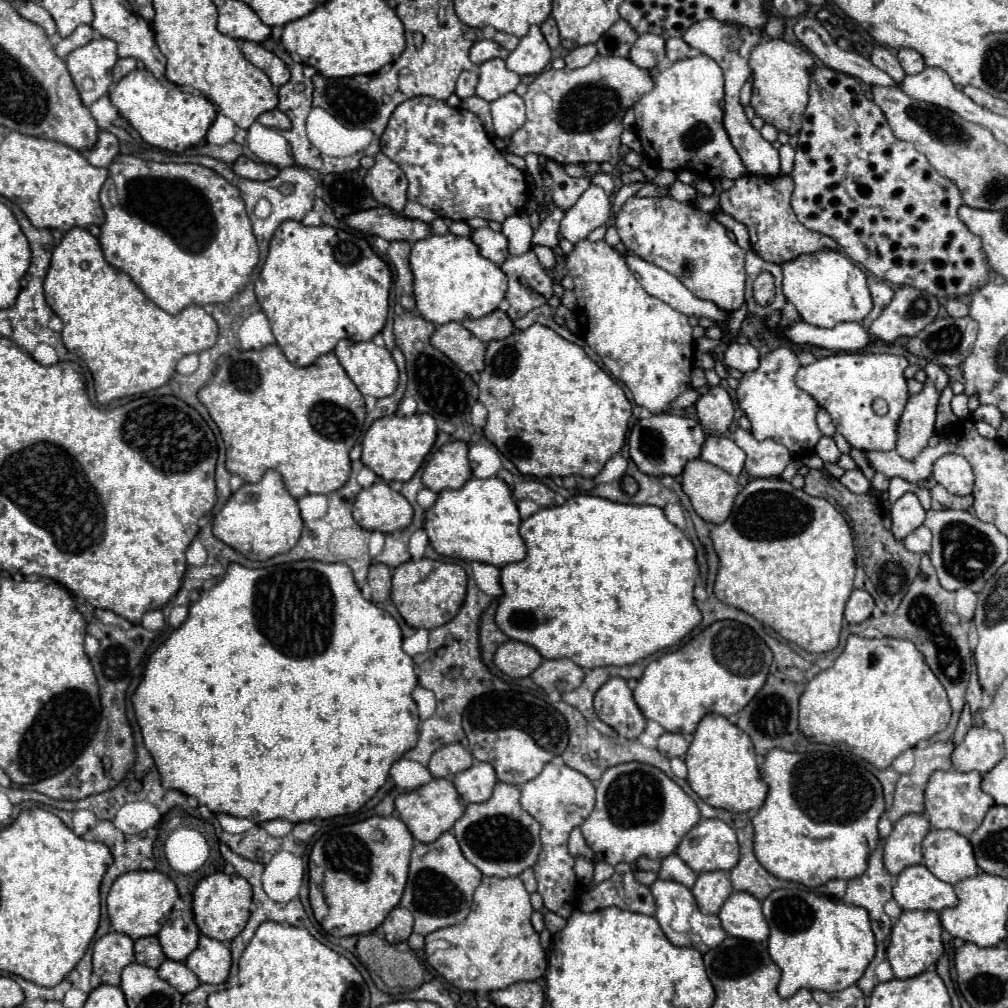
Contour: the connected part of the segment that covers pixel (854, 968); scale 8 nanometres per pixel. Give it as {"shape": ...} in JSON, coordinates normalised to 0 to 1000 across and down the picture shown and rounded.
{"shape":[[[772,882],[762,888],[756,902],[764,918],[762,943],[776,963],[772,975],[774,989],[786,989],[792,981],[835,983],[847,977],[867,951],[867,926],[863,922],[861,904],[855,900],[800,882]]]}

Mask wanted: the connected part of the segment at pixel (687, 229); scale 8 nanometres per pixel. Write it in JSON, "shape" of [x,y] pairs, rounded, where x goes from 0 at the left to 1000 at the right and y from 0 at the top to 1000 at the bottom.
{"shape":[[[629,193],[619,201],[617,209],[611,213],[611,227],[613,227],[615,237],[621,243],[621,247],[629,249],[637,257],[671,273],[690,295],[710,301],[720,311],[726,311],[736,305],[738,281],[740,281],[740,269],[738,269],[740,249],[734,247],[722,235],[720,225],[716,221],[712,221],[706,211],[698,211],[685,201],[675,201],[663,193],[661,195],[631,195]]]}

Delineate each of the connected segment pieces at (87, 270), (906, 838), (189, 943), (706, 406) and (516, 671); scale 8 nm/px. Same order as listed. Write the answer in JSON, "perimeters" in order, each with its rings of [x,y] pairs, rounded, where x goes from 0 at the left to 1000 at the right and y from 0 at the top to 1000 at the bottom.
{"perimeters":[[[[81,225],[69,227],[54,247],[52,261],[44,279],[44,293],[52,309],[63,320],[62,338],[65,346],[83,356],[89,370],[93,372],[95,396],[101,402],[107,402],[111,396],[141,392],[161,384],[173,372],[175,360],[183,352],[208,346],[216,338],[216,322],[200,305],[188,303],[177,313],[161,309],[133,283],[133,279],[123,269],[105,261],[99,239]]],[[[899,809],[893,813],[877,838],[877,860],[883,868],[891,868],[903,858],[915,856],[915,832],[923,824],[917,809]]],[[[171,904],[161,924],[157,926],[163,947],[171,953],[185,953],[185,949],[196,939],[198,924],[192,916],[190,904]]],[[[706,384],[690,400],[694,420],[708,430],[718,430],[728,418],[728,400],[718,384]]],[[[506,634],[494,642],[490,658],[498,668],[514,674],[528,670],[528,666],[538,658],[538,650],[530,642]]]]}

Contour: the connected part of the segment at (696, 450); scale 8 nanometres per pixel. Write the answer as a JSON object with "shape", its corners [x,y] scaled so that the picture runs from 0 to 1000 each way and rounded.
{"shape":[[[655,410],[647,412],[643,416],[635,416],[623,434],[623,443],[625,443],[625,453],[631,459],[631,463],[641,469],[641,471],[675,471],[681,463],[683,457],[694,453],[694,445],[700,438],[700,428],[698,424],[683,414],[671,412],[671,410]]]}

